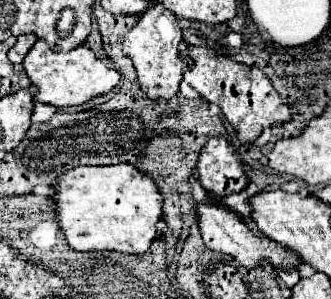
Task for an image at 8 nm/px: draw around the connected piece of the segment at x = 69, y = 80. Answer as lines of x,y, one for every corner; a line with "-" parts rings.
36,41
24,59
24,69
32,83
38,87
34,95
34,103
48,103
54,107
72,107
90,101
96,95
104,95
114,89
120,81
120,73
116,69
106,67
88,47
80,45
68,53
54,53
44,41

